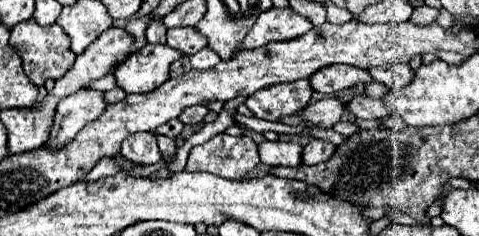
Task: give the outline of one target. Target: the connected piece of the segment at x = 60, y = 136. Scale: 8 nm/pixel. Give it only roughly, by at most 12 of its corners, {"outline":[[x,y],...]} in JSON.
{"outline":[[79,90],[57,106],[47,150],[65,148],[105,110],[103,92]]}

